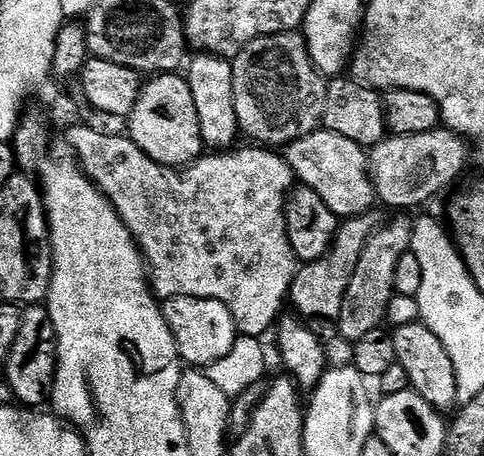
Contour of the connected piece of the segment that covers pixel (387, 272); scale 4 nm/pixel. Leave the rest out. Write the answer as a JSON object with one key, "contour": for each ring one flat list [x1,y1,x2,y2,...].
{"contour":[[394,215,390,222,383,224,370,236,364,251,360,251,360,259,356,263,356,272,348,283,348,291,344,295,344,307,340,307,340,323,338,337,353,343,364,339,368,331,376,331,386,321,386,312,390,309,390,300,396,296,394,280,396,279,396,263,405,253,410,252,414,221,406,215]]}

